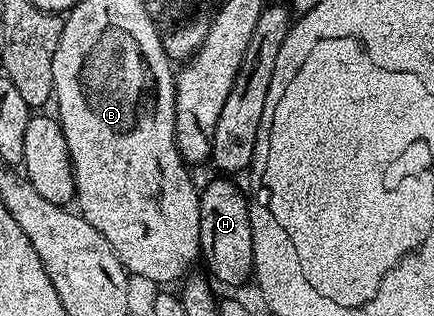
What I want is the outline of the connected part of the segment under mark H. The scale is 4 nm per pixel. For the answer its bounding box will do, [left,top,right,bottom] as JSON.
[198,175,254,286]

